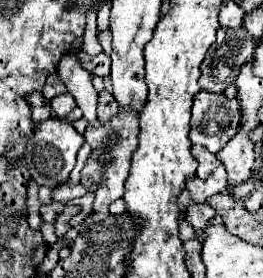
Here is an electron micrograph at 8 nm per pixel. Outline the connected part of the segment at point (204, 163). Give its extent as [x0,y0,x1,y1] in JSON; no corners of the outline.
[193,145,221,179]

